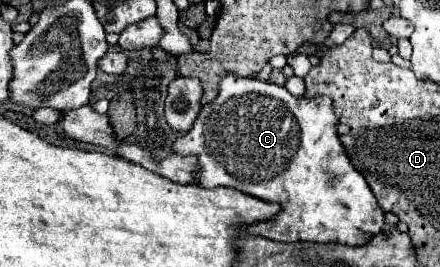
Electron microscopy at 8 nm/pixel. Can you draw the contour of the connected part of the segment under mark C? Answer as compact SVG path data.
M228 73L220 77L218 97L212 103L202 105L192 129L172 141L172 151L182 157L194 155L198 159L194 179L200 187L232 187L256 199L280 205L280 211L270 221L246 227L252 235L284 243L312 241L366 245L370 237L382 231L384 211L376 203L362 173L358 173L346 157L336 127L338 117L330 97L294 97L286 87Z

